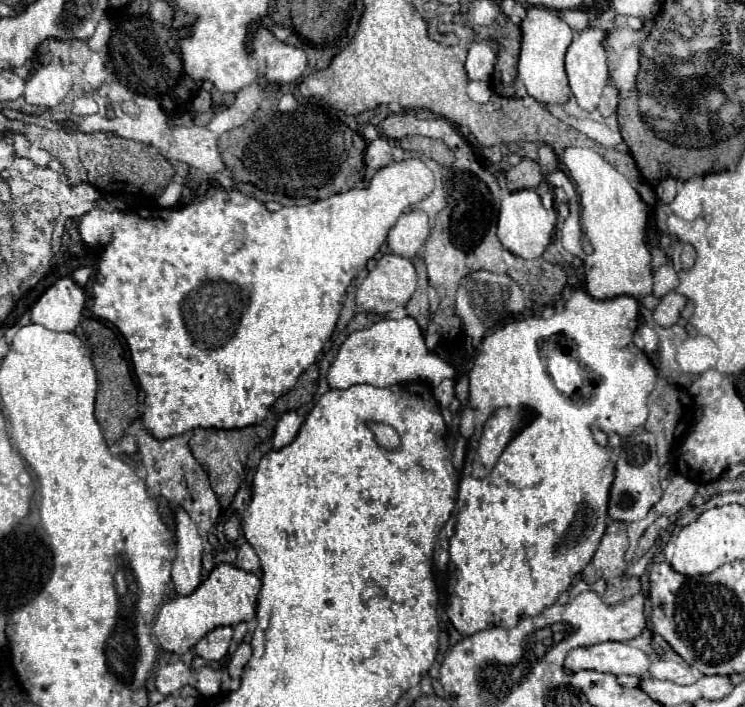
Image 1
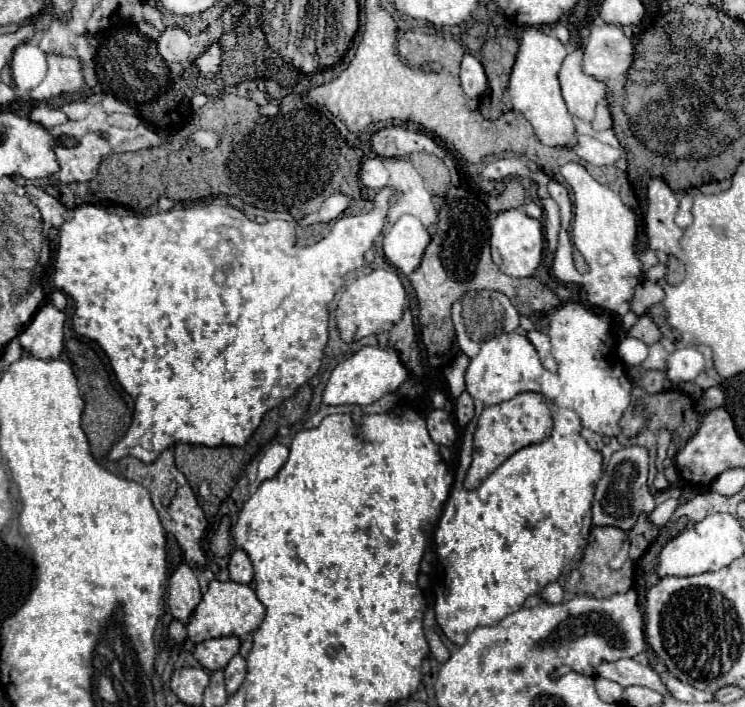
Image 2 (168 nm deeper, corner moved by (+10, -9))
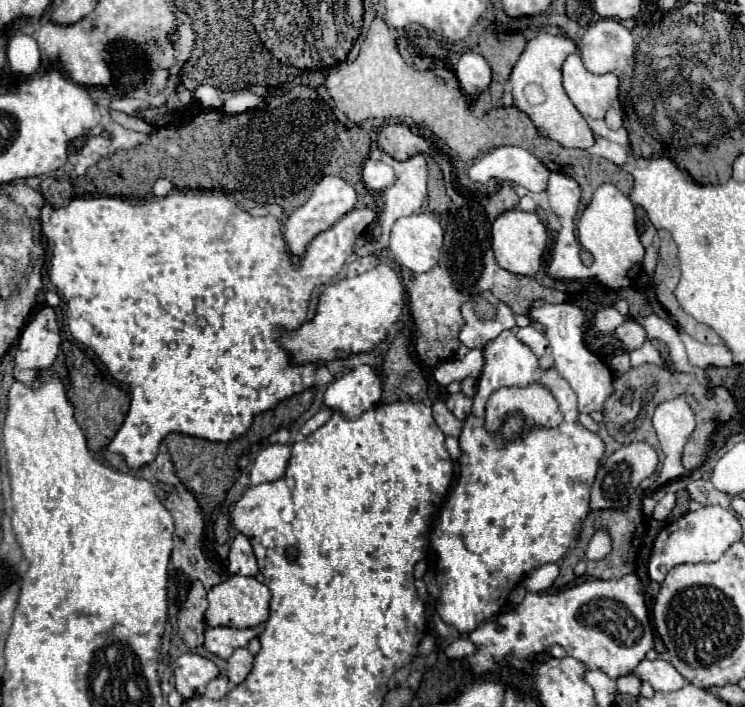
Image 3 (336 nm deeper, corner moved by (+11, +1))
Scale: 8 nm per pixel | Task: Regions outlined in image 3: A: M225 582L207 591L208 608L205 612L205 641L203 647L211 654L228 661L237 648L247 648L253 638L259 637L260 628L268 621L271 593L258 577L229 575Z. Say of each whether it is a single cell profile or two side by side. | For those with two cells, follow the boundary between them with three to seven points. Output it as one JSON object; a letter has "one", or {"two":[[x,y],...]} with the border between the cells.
{"A":{"two":[[207,627],[223,625],[238,628],[259,628]]}}

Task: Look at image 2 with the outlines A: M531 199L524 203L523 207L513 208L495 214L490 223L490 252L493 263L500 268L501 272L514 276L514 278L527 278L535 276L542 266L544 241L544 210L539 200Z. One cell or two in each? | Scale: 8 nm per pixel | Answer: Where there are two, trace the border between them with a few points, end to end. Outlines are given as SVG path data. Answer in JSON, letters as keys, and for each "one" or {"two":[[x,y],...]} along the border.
{"A":{"two":[[522,207],[529,215],[542,220]]}}

